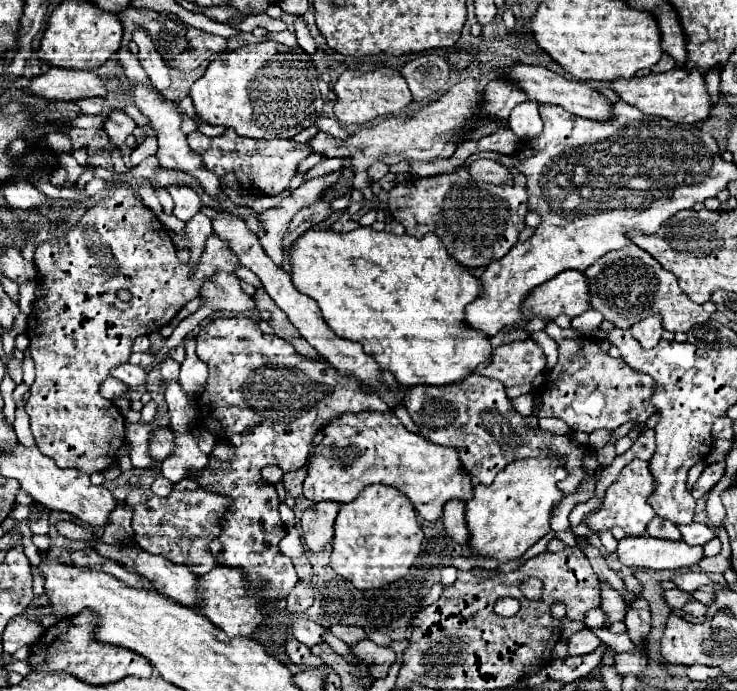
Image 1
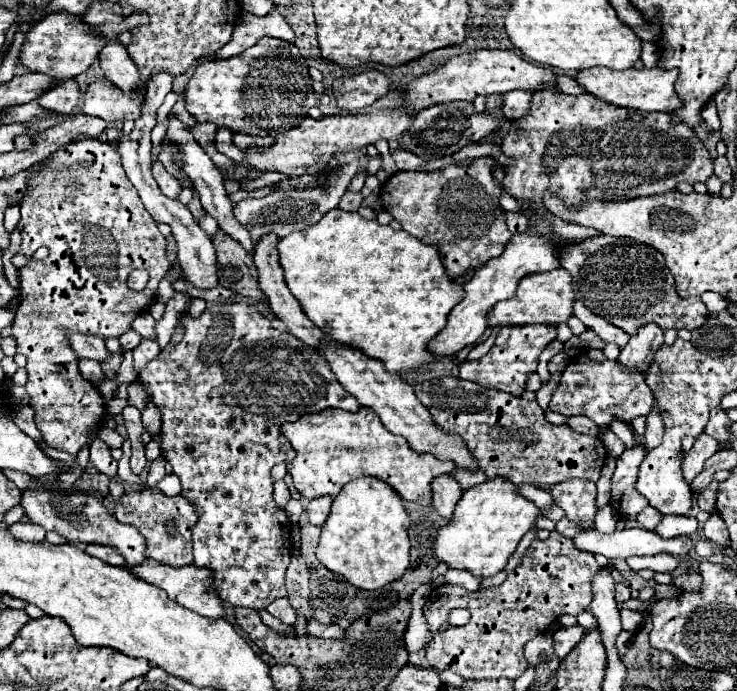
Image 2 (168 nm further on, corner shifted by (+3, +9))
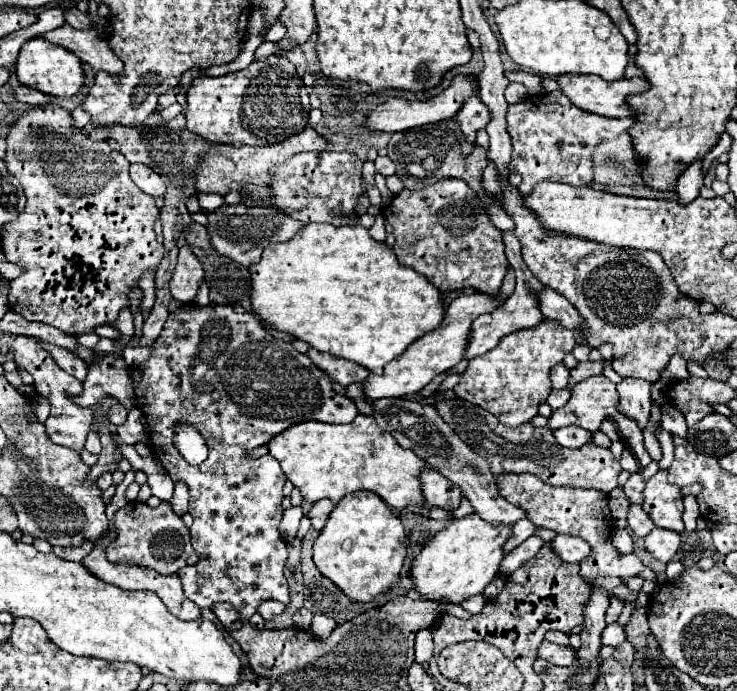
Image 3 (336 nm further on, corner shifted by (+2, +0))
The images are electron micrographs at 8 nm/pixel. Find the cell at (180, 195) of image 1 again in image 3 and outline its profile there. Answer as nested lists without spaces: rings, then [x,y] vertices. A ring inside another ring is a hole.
[[[131,164],[131,180],[137,184],[139,190],[145,194],[151,194],[153,198],[163,198],[165,194],[165,184],[163,180],[145,164]]]

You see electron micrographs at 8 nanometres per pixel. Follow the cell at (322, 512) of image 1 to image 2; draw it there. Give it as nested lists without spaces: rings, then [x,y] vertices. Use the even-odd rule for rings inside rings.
[[[324,495],[320,499],[312,499],[308,503],[308,507],[306,507],[310,523],[322,527],[326,523],[326,517],[330,515],[330,505],[332,505],[332,497],[330,495]]]

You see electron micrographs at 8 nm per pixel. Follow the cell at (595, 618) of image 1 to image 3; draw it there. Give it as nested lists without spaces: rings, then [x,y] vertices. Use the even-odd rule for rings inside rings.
[[[501,474],[497,478],[497,488],[499,494],[523,508],[527,512],[527,518],[535,526],[551,528],[553,532],[561,534],[575,534],[581,536],[589,546],[591,546],[591,556],[587,556],[579,566],[581,566],[581,576],[593,578],[593,576],[637,576],[637,572],[643,570],[641,560],[637,560],[635,554],[621,556],[615,552],[611,546],[611,530],[613,530],[613,520],[611,520],[611,510],[607,504],[607,494],[601,490],[581,490],[581,488],[567,488],[567,486],[549,486],[537,480],[533,474]]]

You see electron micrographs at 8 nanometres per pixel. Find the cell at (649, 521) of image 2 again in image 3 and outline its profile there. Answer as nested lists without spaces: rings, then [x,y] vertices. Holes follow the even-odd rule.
[[[631,504],[631,506],[629,506],[627,522],[629,522],[629,528],[631,528],[637,536],[641,536],[641,538],[645,538],[645,536],[653,530],[653,522],[651,522],[649,514],[645,514],[639,504]]]

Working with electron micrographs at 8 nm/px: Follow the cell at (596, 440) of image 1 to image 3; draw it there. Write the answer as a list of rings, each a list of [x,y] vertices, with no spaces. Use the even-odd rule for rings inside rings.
[[[567,426],[567,428],[559,428],[553,432],[555,440],[563,446],[563,448],[581,448],[583,444],[591,442],[591,434],[587,430],[581,430],[579,426]]]

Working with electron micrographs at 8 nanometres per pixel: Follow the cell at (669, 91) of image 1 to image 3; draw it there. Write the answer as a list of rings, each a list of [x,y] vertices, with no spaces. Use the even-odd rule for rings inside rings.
[[[561,74],[561,76],[557,76],[557,84],[559,84],[561,92],[577,108],[581,108],[585,112],[599,114],[599,116],[609,116],[609,118],[625,118],[625,116],[631,116],[633,112],[627,106],[627,96],[649,90],[649,82],[645,78],[631,78],[631,80],[621,78],[621,80],[607,82],[601,76],[587,76],[587,74]]]

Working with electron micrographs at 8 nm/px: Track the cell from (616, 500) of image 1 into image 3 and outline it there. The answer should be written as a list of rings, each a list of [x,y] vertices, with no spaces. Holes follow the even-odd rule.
[[[641,472],[631,474],[629,480],[627,480],[625,486],[623,486],[627,498],[629,498],[631,502],[637,502],[637,504],[643,504],[643,488],[645,488],[645,480],[643,480]]]

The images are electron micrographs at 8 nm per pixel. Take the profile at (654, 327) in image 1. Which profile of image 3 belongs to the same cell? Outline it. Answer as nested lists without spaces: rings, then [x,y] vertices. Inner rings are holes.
[[[625,378],[619,386],[619,404],[617,410],[625,414],[627,418],[635,420],[639,430],[647,428],[649,416],[651,416],[651,386],[649,382],[641,382],[637,378]]]

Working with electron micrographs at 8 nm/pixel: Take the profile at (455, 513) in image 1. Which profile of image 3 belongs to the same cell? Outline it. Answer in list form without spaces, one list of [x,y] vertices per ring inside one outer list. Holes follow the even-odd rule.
[[[423,468],[419,482],[421,482],[421,490],[423,490],[427,504],[449,510],[449,512],[453,512],[459,506],[461,490],[457,486],[453,486],[453,482],[449,482],[437,470]]]

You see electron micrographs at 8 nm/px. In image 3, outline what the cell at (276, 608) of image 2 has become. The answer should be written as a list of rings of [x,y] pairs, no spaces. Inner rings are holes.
[[[263,600],[263,602],[259,604],[259,608],[257,608],[257,612],[259,612],[265,620],[271,620],[273,616],[281,614],[283,610],[285,610],[285,606],[283,606],[281,602],[277,602],[277,600]]]

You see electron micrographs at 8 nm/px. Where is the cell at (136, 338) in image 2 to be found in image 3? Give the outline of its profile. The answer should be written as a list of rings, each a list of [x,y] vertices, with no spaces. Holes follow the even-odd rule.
[[[101,338],[99,344],[93,348],[93,352],[97,354],[93,362],[87,364],[87,378],[83,382],[83,394],[75,396],[73,402],[79,404],[79,406],[95,406],[99,400],[103,398],[115,398],[119,400],[127,410],[133,408],[133,386],[131,386],[131,380],[129,380],[129,374],[127,374],[127,364],[125,360],[121,358],[121,350],[115,346],[115,342],[109,338]]]

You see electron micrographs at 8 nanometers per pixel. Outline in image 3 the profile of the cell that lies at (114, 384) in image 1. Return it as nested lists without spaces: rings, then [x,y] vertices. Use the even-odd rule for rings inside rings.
[[[41,342],[41,348],[45,348],[51,354],[51,358],[57,362],[59,368],[63,368],[65,372],[69,372],[71,376],[75,376],[81,382],[85,380],[85,376],[87,376],[87,364],[79,356],[75,356],[73,352],[65,350],[65,348],[49,344],[49,342]]]

